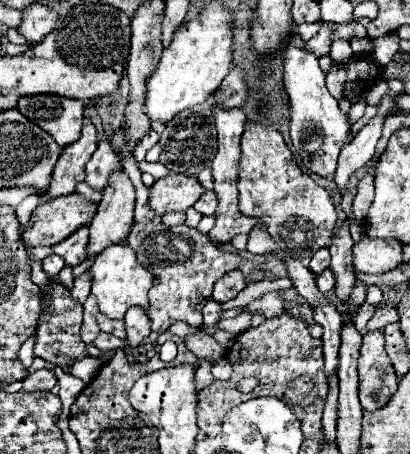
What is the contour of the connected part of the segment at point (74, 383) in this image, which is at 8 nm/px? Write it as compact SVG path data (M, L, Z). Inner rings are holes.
M61 374L61 376L57 376L57 380L59 380L59 398L61 398L62 413L57 422L57 426L62 431L63 434L69 433L68 426L68 416L70 414L71 404L73 404L73 400L77 400L77 396L81 394L81 390L85 388L85 382L81 380L81 378L77 378L77 376L69 376L69 374Z

